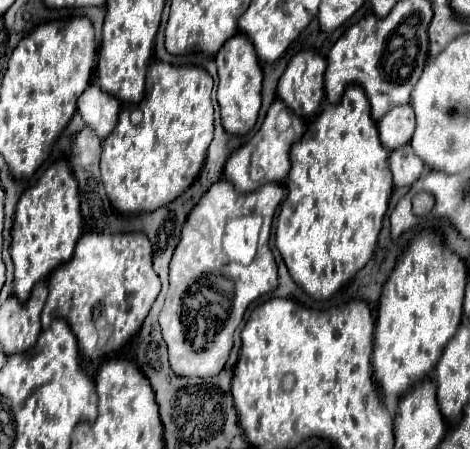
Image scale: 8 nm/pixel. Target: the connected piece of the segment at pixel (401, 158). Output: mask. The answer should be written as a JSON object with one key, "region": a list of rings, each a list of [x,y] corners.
{"region":[[[403,146],[389,154],[389,166],[393,172],[395,186],[411,186],[419,174],[425,170],[423,160],[411,150],[411,146]]]}

